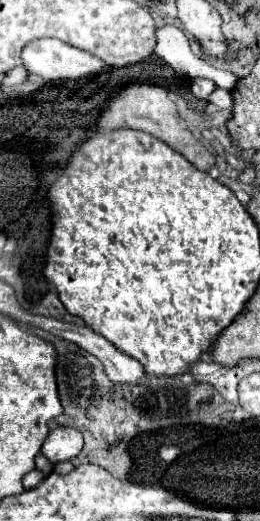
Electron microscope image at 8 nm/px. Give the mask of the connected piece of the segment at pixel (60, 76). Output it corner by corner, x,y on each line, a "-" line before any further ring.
42,38
30,42
24,48
22,58
30,74
38,74
50,82
64,82
98,74
106,66
104,60
96,58
94,54
64,44
56,38

